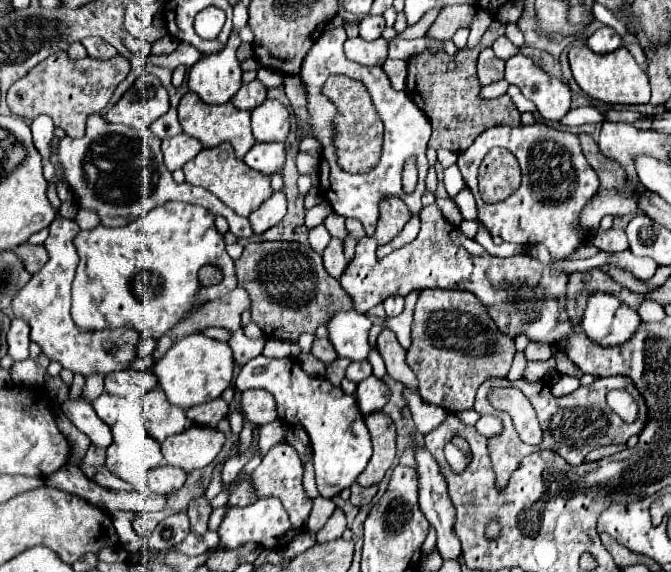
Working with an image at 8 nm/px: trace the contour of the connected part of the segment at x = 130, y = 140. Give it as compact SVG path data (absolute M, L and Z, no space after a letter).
M98 114L90 116L84 138L72 140L66 136L58 144L58 156L64 164L64 174L74 192L74 200L78 196L80 206L98 212L102 224L112 228L122 226L122 222L132 222L138 218L138 214L148 214L154 206L162 206L170 200L194 202L216 216L224 216L228 220L230 232L236 238L250 238L252 234L248 218L236 216L214 194L206 192L206 188L190 186L186 182L176 184L172 180L172 174L162 162L160 142L162 140L150 130L128 130L126 126L106 122Z

